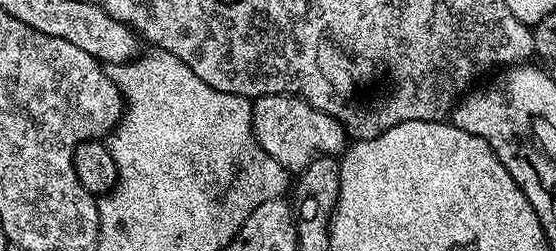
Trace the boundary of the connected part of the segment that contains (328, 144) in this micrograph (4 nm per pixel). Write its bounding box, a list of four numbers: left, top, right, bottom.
[252,94,348,172]

